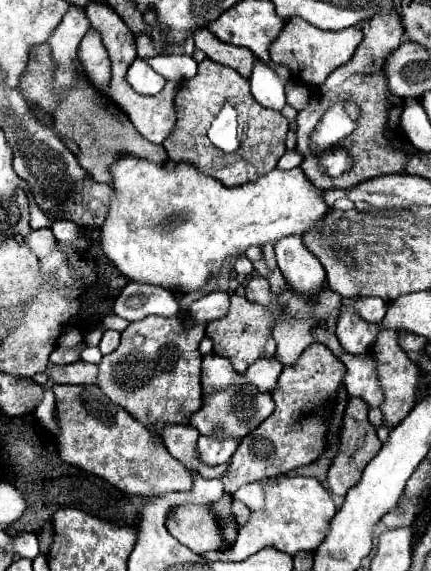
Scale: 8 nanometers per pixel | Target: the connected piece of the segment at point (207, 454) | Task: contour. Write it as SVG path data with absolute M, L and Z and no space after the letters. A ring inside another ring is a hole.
M218 432L210 436L200 436L198 438L198 458L208 466L226 464L230 456L234 454L234 450L238 448L238 444L240 442L236 438L218 436Z

